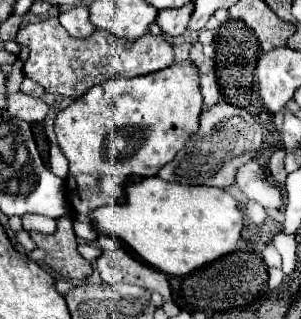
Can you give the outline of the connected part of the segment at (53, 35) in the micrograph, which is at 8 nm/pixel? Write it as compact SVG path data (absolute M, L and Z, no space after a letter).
M46 17L38 23L22 27L16 43L28 45L30 57L24 65L24 75L40 83L46 91L80 99L90 87L106 79L132 79L148 73L156 73L174 63L174 49L162 35L144 35L138 41L118 39L106 31L94 31L86 39L76 39L66 33L56 17Z

